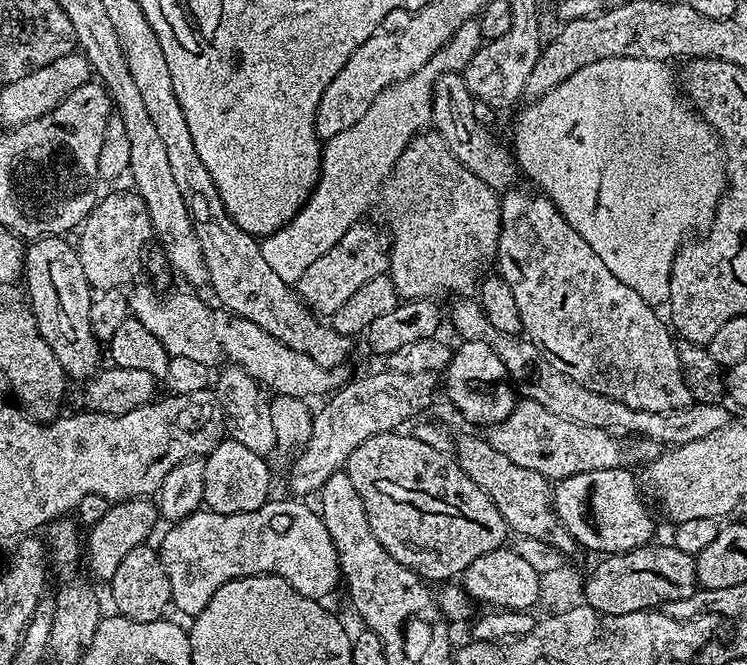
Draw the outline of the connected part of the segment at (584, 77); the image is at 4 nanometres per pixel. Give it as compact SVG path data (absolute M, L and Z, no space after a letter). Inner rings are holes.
M602 58L602 62L590 62L590 66L582 66L582 70L570 74L570 78L566 78L558 86L548 89L544 96L535 97L529 103L532 105L521 114L520 121L516 124L516 144L514 143L514 155L521 173L525 177L529 176L537 184L535 187L556 205L566 222L570 222L570 226L574 226L574 230L578 230L578 234L586 238L590 250L594 250L594 254L602 258L610 274L614 274L618 282L626 282L630 290L638 290L644 301L653 306L664 306L668 303L672 263L677 252L689 239L688 232L694 231L695 228L707 229L716 216L717 204L726 195L726 160L722 155L720 137L681 95L677 77L675 80L668 68L671 67L667 63L646 58Z

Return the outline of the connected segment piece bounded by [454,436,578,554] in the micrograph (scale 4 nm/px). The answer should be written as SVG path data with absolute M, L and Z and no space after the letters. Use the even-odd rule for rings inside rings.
M476 436L457 438L454 459L460 464L462 471L492 499L494 506L498 506L498 512L516 536L538 538L538 542L546 542L561 554L577 551L576 539L568 533L566 526L562 526L556 513L554 488L548 477L541 472L514 466L514 462L506 458L506 454L494 450L487 439L480 437L479 440Z

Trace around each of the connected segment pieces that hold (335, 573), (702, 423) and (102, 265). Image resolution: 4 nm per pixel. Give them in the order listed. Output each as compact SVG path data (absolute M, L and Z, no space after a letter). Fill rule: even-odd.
M269 499L258 510L250 510L246 514L218 514L201 510L175 521L169 527L172 529L158 543L162 566L166 566L166 574L170 578L172 603L184 613L195 617L206 610L206 602L214 598L219 588L247 576L277 576L290 582L290 586L294 586L298 594L319 601L330 595L336 584L338 588L342 580L338 554L334 550L334 542L330 542L330 533L327 532L319 511L313 505L311 508L303 499L287 499Z
M460 298L452 308L452 324L456 327L457 337L466 340L485 340L502 358L509 379L525 400L538 402L538 406L546 406L550 414L558 414L558 418L566 418L566 422L578 422L591 428L605 428L613 434L636 432L637 437L652 440L661 446L675 446L686 442L698 442L698 438L706 438L710 434L718 434L730 422L730 415L723 403L698 404L690 403L685 408L669 412L651 412L650 410L634 410L622 402L606 399L602 394L594 394L594 390L586 390L582 382L574 382L570 374L562 374L558 366L554 366L545 358L532 341L516 334L499 332L490 326L479 303L472 298Z
M120 192L101 195L79 229L80 244L75 245L75 250L80 255L88 287L93 290L123 289L123 284L131 285L131 280L140 272L144 247L148 239L153 239L154 233L144 203L139 198L131 199L127 200Z

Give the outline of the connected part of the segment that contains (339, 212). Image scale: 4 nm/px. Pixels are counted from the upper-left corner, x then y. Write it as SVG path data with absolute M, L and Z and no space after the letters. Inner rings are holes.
M472 22L464 24L443 48L437 50L434 58L422 66L422 70L382 90L382 94L374 98L370 110L366 110L366 114L362 114L362 118L354 122L350 130L342 130L334 138L323 141L320 179L316 182L315 190L290 223L259 241L267 265L279 279L287 282L300 280L306 266L322 258L322 254L337 244L350 226L358 223L363 217L360 215L371 206L372 199L375 196L377 199L384 181L394 170L408 143L431 125L432 88L436 85L436 79L443 72L460 72L461 62L474 55L477 47L477 25Z

